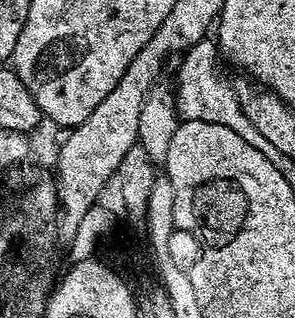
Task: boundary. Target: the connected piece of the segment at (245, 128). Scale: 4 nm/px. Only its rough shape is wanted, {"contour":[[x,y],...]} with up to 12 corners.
{"contour":[[217,43],[185,51],[174,88],[179,117],[230,126],[273,157],[218,73]]}

